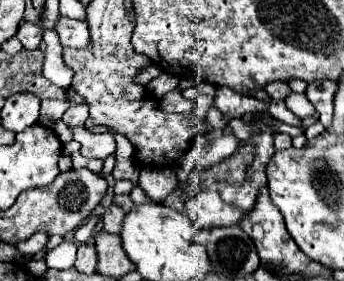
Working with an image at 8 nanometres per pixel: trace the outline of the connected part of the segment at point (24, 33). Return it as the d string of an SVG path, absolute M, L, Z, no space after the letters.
M22 21L20 27L18 27L16 37L22 41L24 49L38 49L40 43L42 43L42 29L36 23Z

